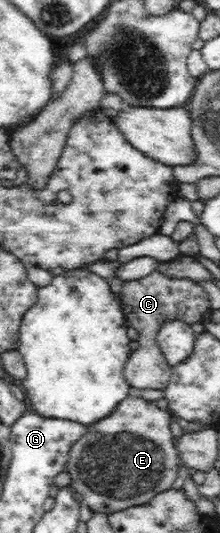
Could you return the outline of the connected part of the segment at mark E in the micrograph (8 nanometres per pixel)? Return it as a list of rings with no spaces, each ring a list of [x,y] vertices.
[[[126,397],[104,418],[89,424],[86,434],[70,447],[66,463],[72,486],[94,514],[123,511],[125,508],[149,503],[157,494],[171,489],[177,479],[178,450],[171,434],[171,414],[144,398]]]

